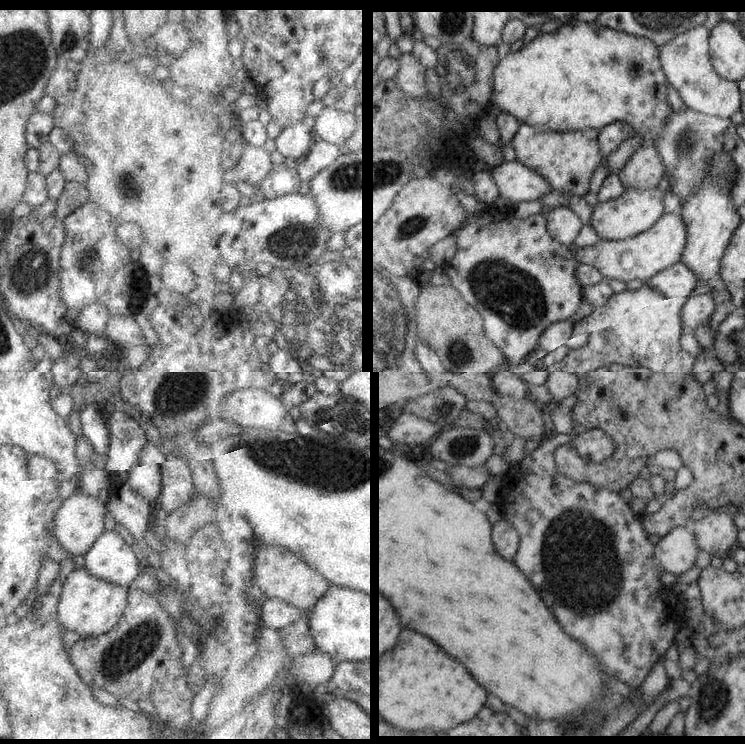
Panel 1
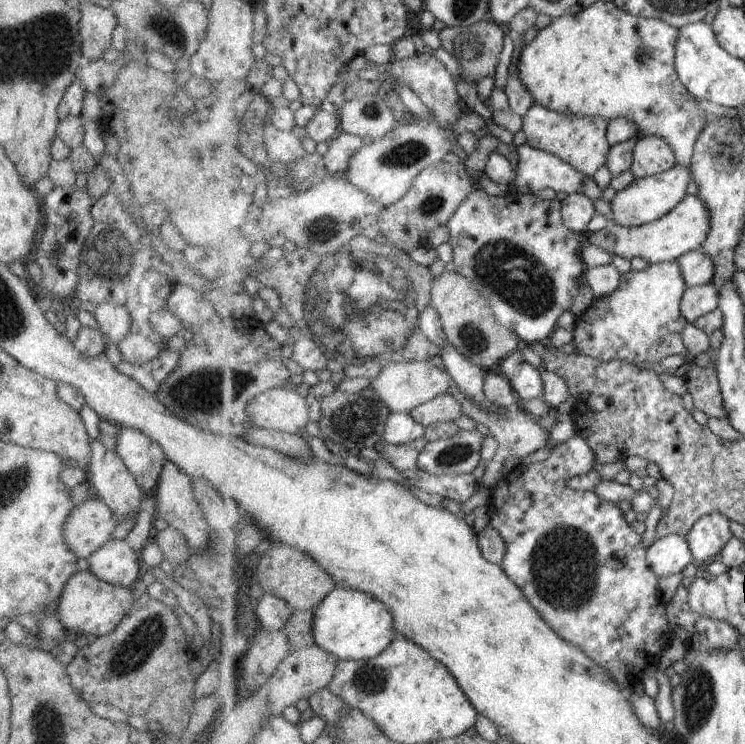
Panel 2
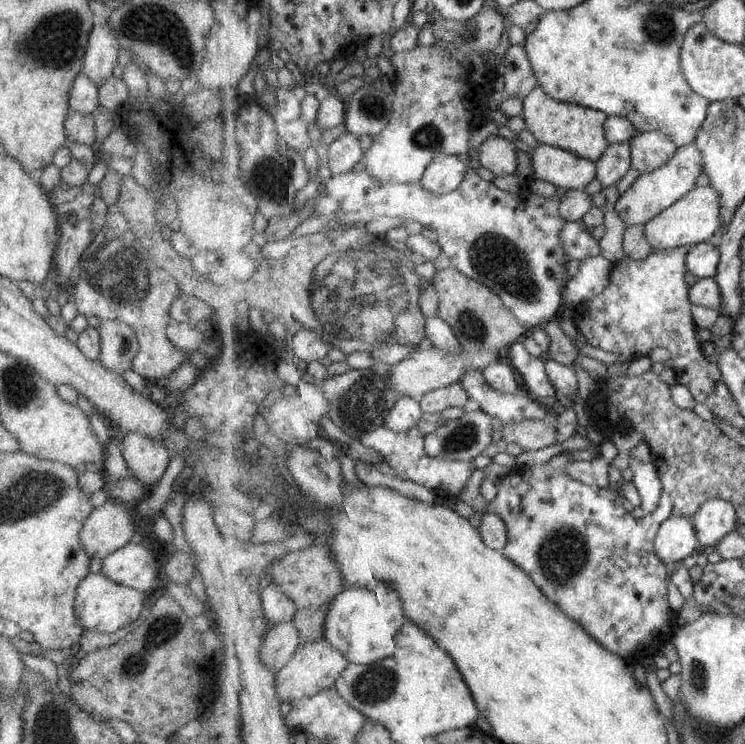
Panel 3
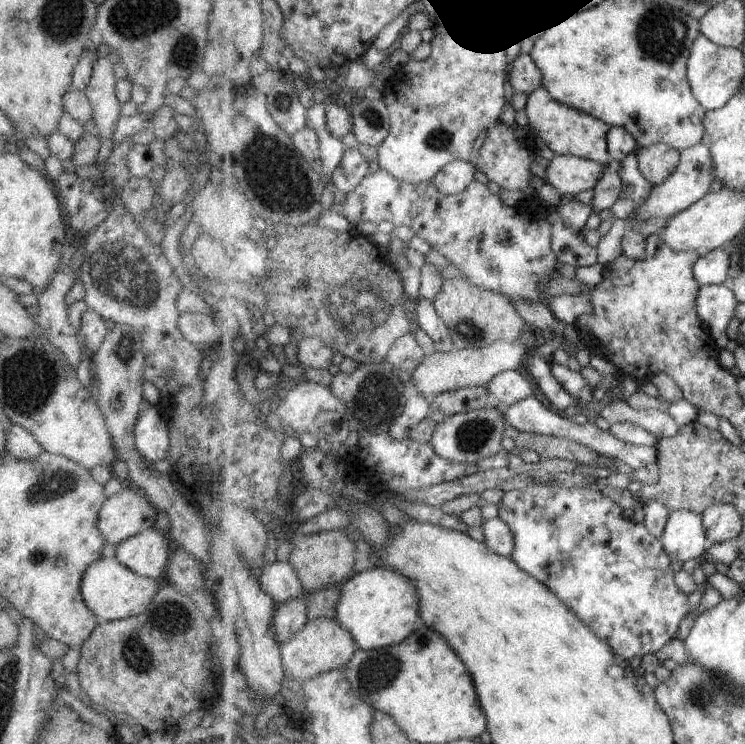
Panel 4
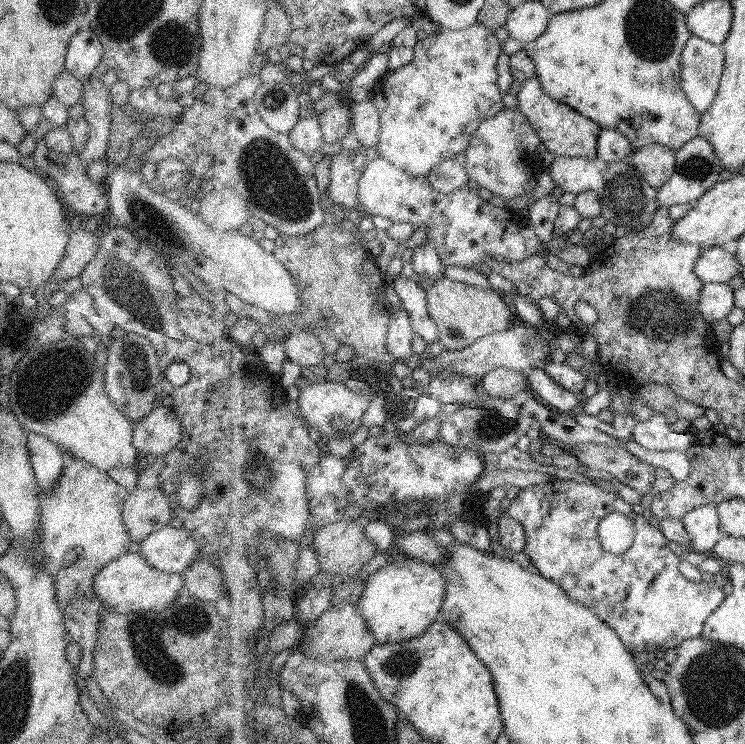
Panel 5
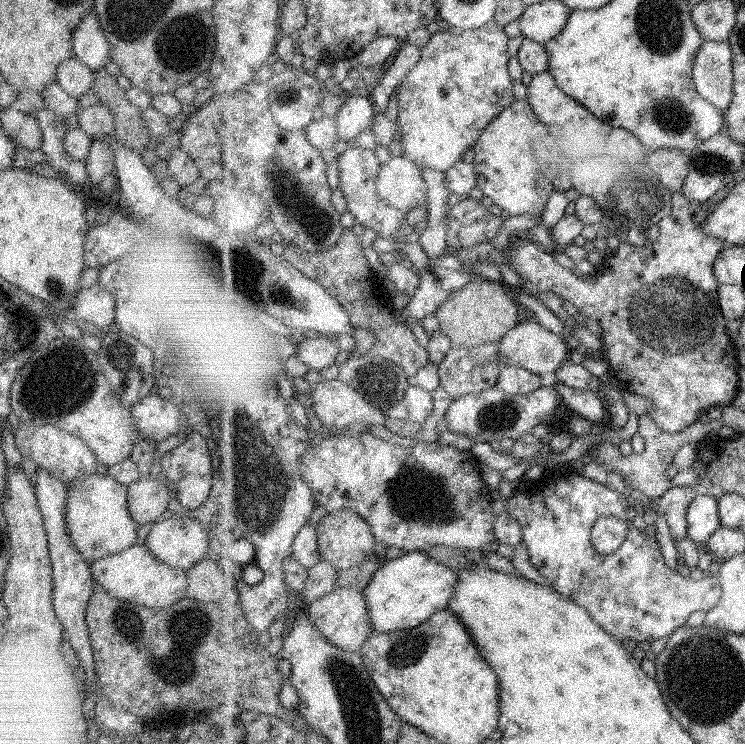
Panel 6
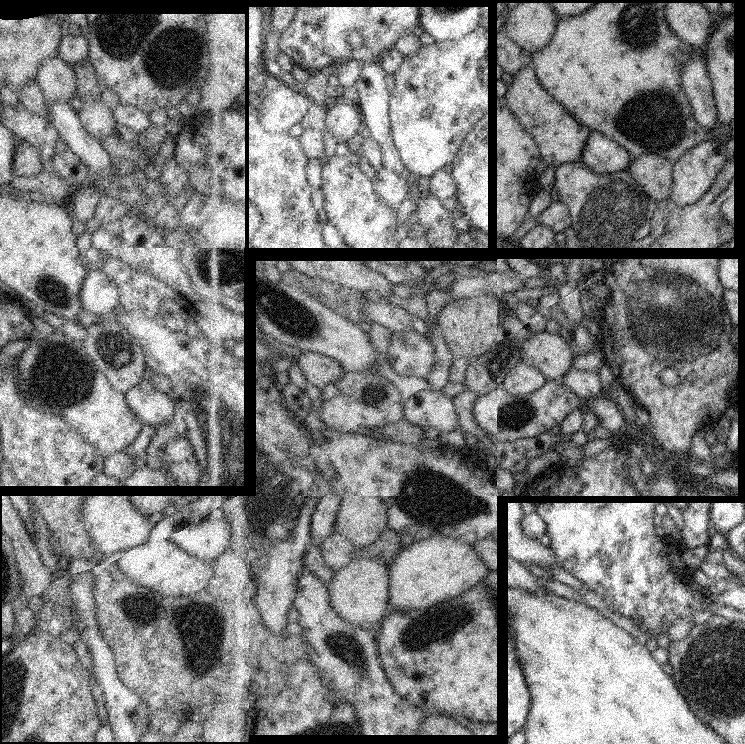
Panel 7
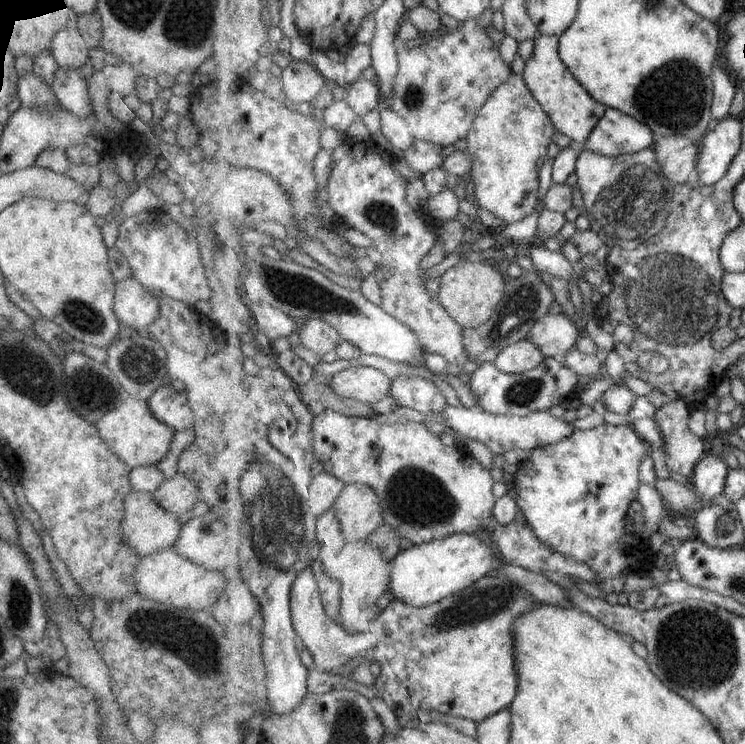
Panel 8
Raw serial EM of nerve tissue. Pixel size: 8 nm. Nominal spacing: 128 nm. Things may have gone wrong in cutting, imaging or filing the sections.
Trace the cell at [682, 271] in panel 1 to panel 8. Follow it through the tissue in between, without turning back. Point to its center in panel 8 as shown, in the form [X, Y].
[742, 245]

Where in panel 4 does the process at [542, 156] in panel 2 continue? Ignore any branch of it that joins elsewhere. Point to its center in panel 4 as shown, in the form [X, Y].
[570, 175]

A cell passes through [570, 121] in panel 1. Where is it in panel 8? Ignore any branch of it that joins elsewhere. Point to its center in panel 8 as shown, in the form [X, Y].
[637, 47]

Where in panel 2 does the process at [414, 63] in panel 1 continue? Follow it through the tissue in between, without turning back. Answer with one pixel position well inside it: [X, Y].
[385, 169]

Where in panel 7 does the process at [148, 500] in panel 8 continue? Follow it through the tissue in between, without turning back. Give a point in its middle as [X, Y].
[112, 524]

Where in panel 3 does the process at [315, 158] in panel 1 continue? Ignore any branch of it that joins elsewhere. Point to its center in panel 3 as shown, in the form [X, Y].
[344, 153]

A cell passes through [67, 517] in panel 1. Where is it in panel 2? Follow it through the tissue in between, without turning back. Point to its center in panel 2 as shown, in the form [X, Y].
[88, 525]

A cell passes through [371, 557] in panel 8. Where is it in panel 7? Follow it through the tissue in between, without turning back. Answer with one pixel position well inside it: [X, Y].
[361, 593]

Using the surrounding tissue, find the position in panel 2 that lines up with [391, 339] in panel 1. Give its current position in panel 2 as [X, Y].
[400, 325]

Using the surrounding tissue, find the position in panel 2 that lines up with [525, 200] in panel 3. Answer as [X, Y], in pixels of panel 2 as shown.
[527, 208]

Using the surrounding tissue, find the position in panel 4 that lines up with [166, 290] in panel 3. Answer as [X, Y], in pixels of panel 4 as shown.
[164, 282]

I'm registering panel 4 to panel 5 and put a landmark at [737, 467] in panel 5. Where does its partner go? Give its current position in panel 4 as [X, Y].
[728, 465]

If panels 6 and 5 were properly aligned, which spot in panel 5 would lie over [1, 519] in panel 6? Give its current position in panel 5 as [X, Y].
[10, 521]

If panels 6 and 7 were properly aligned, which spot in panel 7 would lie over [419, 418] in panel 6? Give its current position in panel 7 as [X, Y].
[435, 425]

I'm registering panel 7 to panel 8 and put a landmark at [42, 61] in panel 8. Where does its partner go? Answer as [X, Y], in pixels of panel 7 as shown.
[25, 68]

